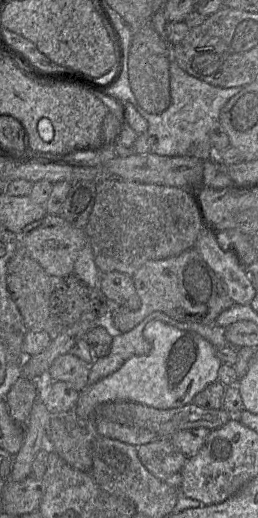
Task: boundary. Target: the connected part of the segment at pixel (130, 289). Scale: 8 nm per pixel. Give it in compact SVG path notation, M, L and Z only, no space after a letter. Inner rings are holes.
M113 271L100 273L99 288L108 301L129 310L137 310L141 306L132 276Z

